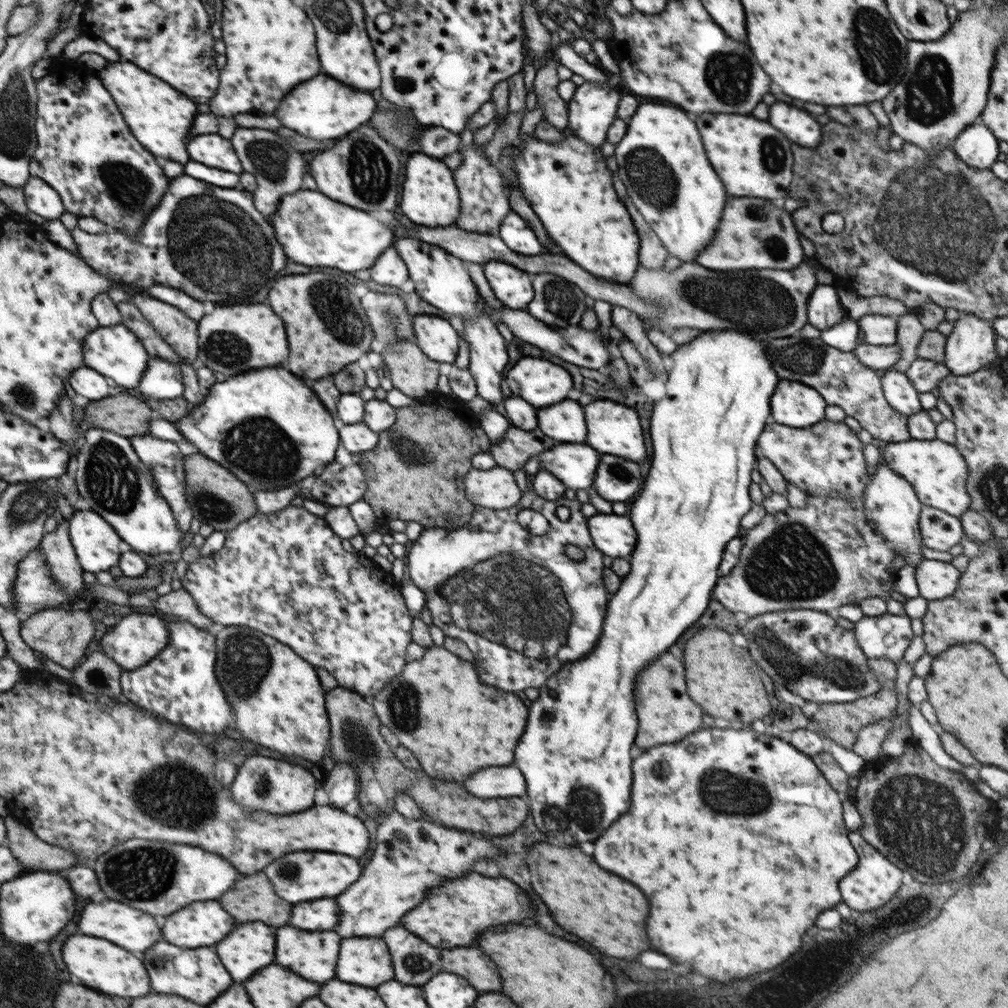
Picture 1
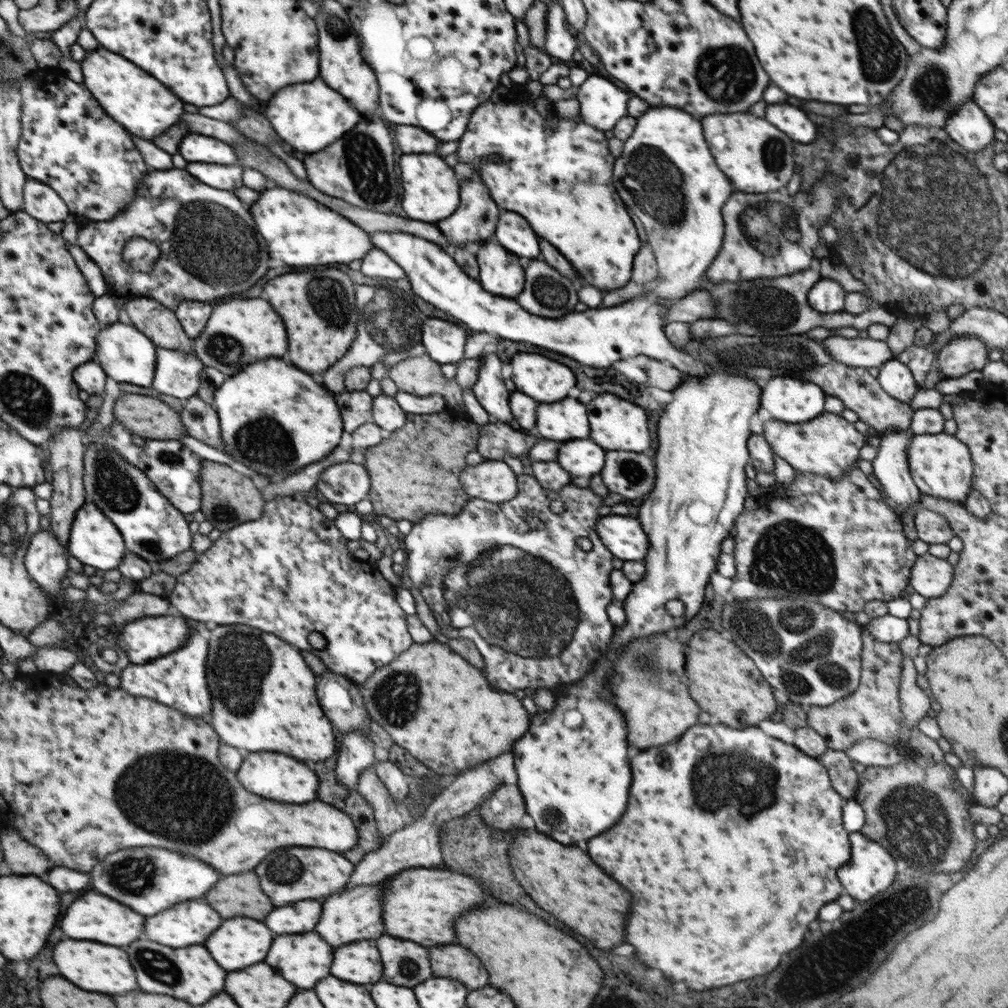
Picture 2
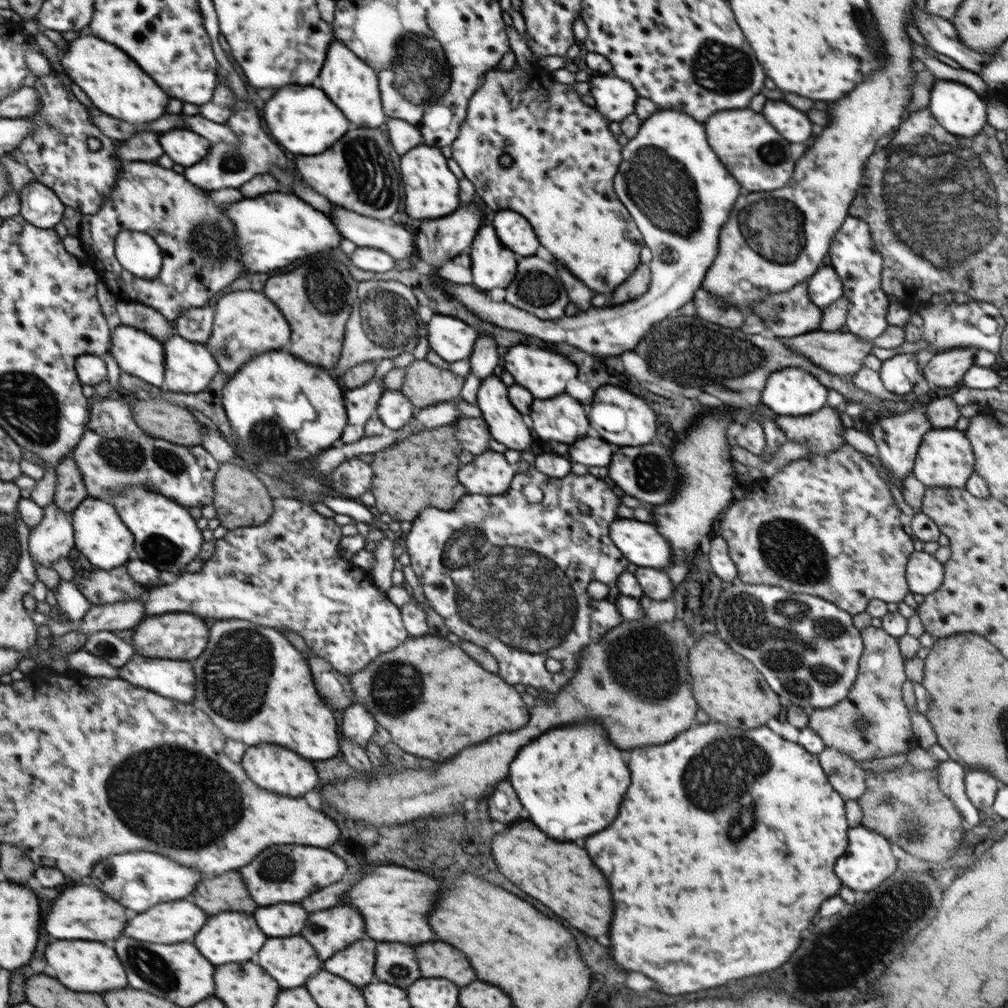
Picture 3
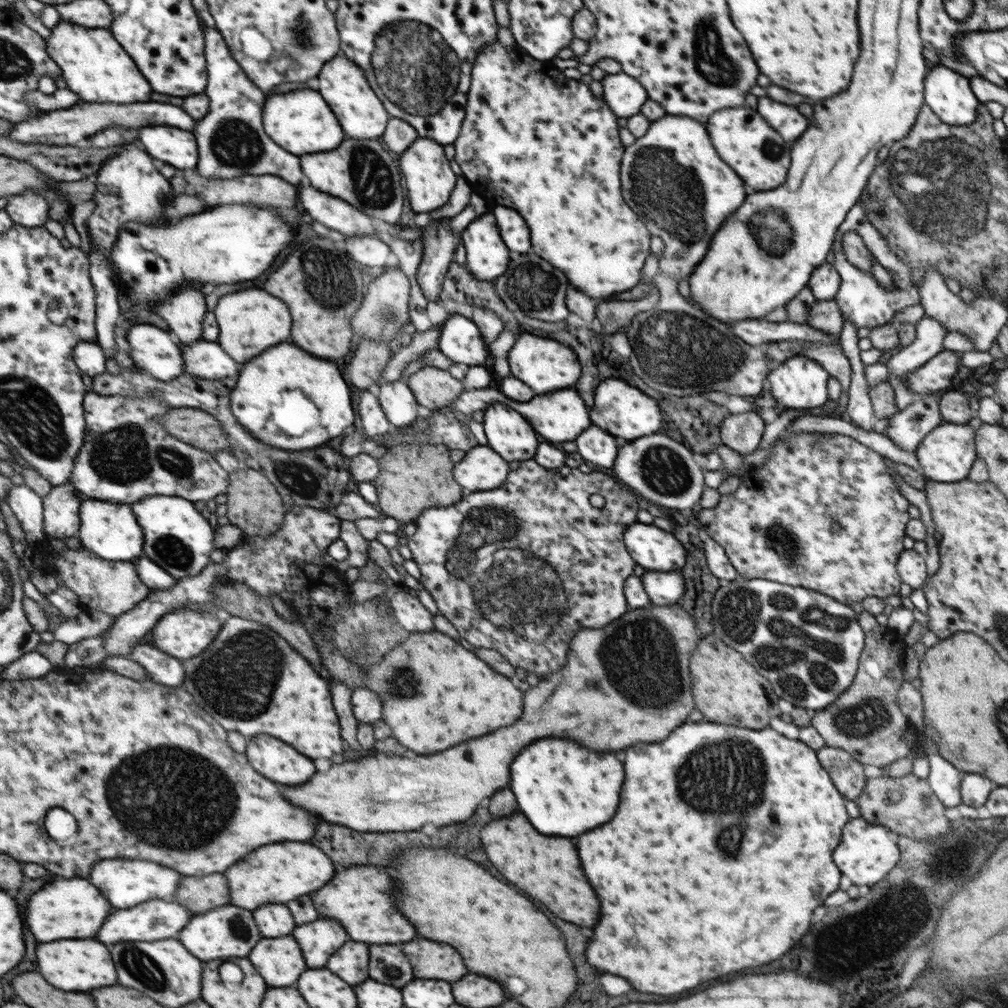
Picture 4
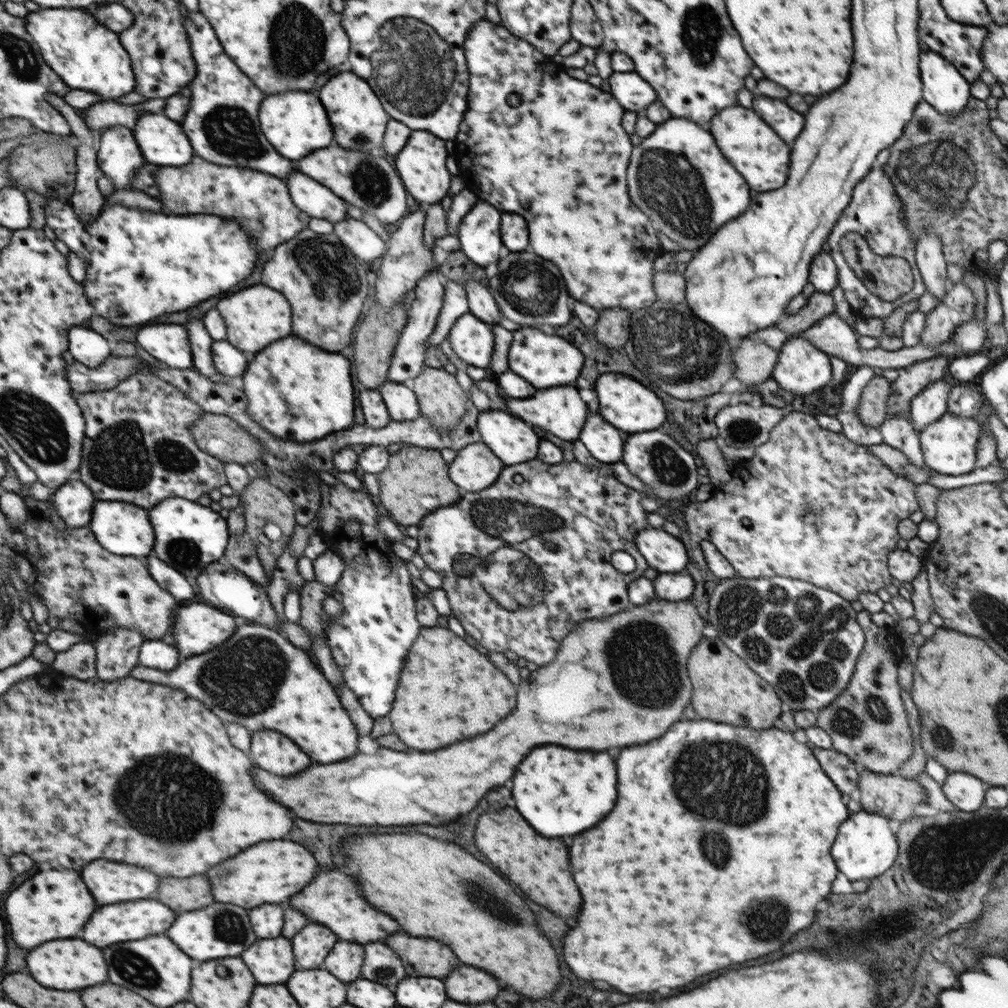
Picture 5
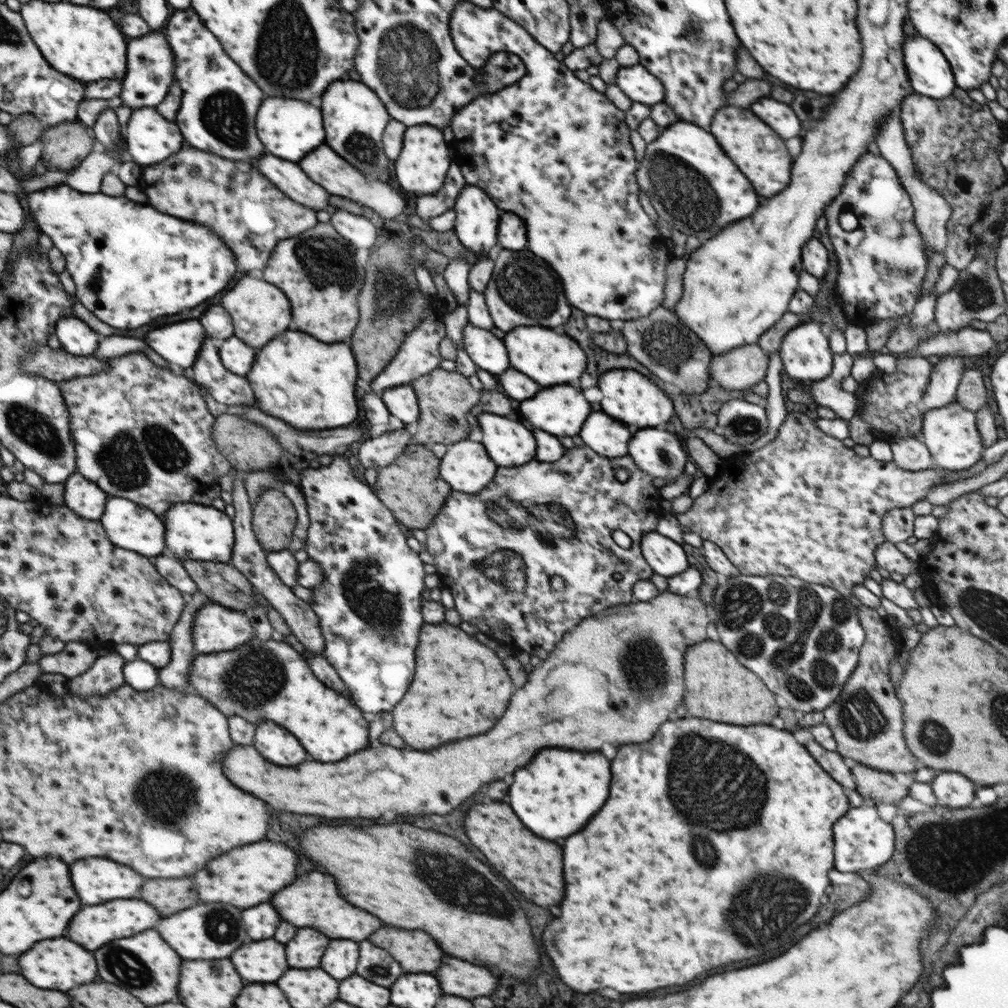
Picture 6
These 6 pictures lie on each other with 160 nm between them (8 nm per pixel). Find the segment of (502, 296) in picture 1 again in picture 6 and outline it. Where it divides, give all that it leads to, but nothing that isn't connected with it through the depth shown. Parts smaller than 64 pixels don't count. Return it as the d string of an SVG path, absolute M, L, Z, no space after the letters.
M466 185L456 199L455 235L475 254L487 256L498 242L497 234L502 211L481 188Z

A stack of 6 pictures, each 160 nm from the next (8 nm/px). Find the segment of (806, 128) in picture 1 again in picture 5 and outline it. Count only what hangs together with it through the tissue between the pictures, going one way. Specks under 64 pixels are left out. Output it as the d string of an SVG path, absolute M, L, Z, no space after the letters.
M754 98L754 106L752 106L762 120L766 120L774 132L784 140L784 142L792 142L804 128L804 116L794 112L790 106L786 106L780 100L774 98Z

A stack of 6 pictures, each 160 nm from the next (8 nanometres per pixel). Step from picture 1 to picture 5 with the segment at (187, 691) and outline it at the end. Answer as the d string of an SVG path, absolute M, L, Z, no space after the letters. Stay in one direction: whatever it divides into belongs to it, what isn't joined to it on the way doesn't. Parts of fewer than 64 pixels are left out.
M146 639L141 644L140 664L161 671L173 670L179 666L177 648L161 639Z

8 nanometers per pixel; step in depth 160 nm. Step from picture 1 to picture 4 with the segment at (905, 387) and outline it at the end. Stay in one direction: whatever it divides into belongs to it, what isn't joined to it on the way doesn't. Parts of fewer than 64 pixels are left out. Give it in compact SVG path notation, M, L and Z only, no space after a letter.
M924 317L914 328L912 343L904 342L903 350L889 360L889 370L904 382L909 372L914 372L928 360L942 352L947 330L942 323Z

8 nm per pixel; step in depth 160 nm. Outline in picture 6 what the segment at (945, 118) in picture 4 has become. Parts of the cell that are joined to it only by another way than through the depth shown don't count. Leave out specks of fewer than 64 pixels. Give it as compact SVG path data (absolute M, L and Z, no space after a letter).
M917 33L914 37L907 35L902 48L914 92L938 100L953 94L957 84L950 63L934 43Z

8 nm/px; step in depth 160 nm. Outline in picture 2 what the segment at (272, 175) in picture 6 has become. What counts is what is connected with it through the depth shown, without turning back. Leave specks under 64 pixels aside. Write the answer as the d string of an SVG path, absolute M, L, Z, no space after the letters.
M647 108L642 116L638 117L632 134L624 141L624 152L614 161L613 180L614 186L625 204L642 220L647 241L652 245L657 258L659 284L652 292L637 298L620 303L612 308L598 307L585 312L573 312L562 319L546 319L527 312L514 299L506 299L486 292L478 281L458 266L458 263L437 244L402 232L374 232L372 242L392 257L403 269L409 279L409 286L413 294L423 299L426 303L447 313L454 321L464 326L468 333L488 332L498 334L502 339L512 342L530 342L534 346L560 352L568 358L578 360L580 364L594 366L594 368L608 368L614 362L645 355L650 359L668 362L673 367L681 370L686 375L705 377L711 373L708 365L703 360L693 359L689 354L680 352L672 346L664 333L666 314L670 303L680 300L684 296L697 290L698 285L704 280L706 269L713 263L714 256L720 250L722 236L724 236L724 219L722 207L726 204L728 196L734 192L730 180L720 172L716 166L708 144L702 136L702 126L690 114L678 108Z

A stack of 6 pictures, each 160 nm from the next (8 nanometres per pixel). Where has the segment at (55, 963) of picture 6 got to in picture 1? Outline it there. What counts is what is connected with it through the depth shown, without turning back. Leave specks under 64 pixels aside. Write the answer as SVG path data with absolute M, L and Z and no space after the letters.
M86 934L70 936L62 948L62 958L64 958L70 974L76 976L80 980L80 984L94 988L98 992L114 994L114 996L118 994L124 998L132 998L132 996L140 998L140 996L146 996L152 992L150 978L148 978L148 972L146 972L142 960L136 958L132 952L128 952L108 940L86 936Z

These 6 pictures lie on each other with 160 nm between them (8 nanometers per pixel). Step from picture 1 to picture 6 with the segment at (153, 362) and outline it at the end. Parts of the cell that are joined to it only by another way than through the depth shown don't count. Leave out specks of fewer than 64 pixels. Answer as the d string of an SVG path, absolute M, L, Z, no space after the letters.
M232 336L232 338L224 339L224 344L220 346L219 354L226 370L245 377L250 372L258 351L247 346L238 337Z

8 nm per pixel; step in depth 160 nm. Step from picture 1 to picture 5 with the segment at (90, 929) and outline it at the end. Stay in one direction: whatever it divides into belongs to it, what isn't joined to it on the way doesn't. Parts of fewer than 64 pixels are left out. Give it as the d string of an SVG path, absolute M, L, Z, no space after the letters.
M41 867L34 877L24 881L6 898L6 916L10 916L10 938L20 948L36 948L48 940L76 936L94 914L94 910L96 902L82 882L80 874L66 868Z

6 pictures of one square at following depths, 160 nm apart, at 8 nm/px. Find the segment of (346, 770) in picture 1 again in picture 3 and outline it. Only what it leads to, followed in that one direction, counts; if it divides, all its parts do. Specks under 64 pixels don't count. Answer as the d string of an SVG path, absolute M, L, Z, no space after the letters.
M354 702L344 712L342 734L365 749L375 732L376 724L366 707Z

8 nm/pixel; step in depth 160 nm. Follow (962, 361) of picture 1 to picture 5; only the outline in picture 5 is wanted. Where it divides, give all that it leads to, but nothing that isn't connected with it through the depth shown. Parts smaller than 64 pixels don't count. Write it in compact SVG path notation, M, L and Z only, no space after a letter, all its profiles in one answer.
M938 356L899 369L898 378L890 385L886 418L902 416L912 424L909 411L911 400L930 384L949 376L948 367L951 360L951 356Z

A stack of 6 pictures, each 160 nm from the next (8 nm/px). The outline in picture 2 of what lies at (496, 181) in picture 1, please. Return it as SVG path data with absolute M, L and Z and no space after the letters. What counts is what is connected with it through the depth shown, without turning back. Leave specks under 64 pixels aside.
M460 176L458 179L460 185L459 207L454 211L454 214L438 222L438 228L449 238L449 243L456 246L488 241L494 236L502 210L490 196L490 191L487 190L482 179L476 176L472 176L471 179L464 179Z

